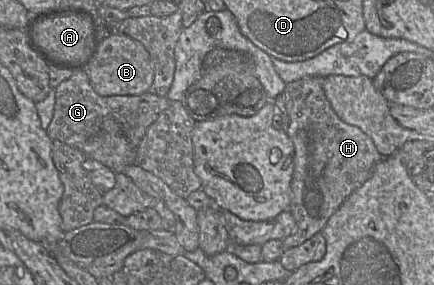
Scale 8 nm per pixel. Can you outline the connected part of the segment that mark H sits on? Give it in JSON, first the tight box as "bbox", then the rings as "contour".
{"bbox":[282,77,383,251],"contour":[[[304,77],[286,84],[282,92],[290,123],[287,134],[295,147],[295,168],[291,182],[290,210],[296,221],[295,231],[282,240],[283,251],[296,247],[322,232],[330,217],[372,174],[374,166],[383,159],[372,139],[356,126],[342,121],[331,107],[324,88],[325,77]]]}

